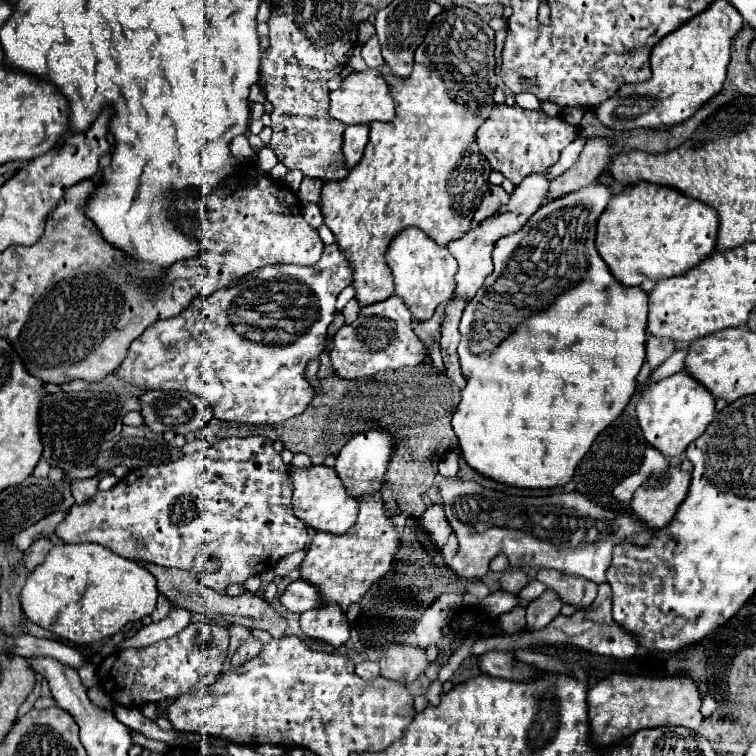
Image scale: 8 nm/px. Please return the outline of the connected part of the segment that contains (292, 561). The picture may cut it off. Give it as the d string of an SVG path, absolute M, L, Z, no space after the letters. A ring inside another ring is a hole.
M300 550L300 552L294 552L294 554L288 554L288 556L284 556L284 558L274 566L274 572L276 572L278 576L286 576L288 572L296 570L302 560L304 560L304 552L302 552L302 550Z

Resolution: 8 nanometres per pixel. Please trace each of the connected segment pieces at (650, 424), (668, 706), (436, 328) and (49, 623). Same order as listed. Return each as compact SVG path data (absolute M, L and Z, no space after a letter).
M678 372L670 378L654 382L648 390L642 392L642 398L636 406L638 424L642 428L642 434L652 448L658 452L664 452L666 458L682 456L686 448L704 434L704 428L712 422L714 416L714 396L698 384L690 374Z
M612 674L588 690L586 702L588 702L590 742L594 744L594 748L600 750L622 742L640 728L684 726L688 730L698 730L702 724L700 714L702 700L698 694L698 686L688 676L646 678L646 676Z
M444 306L436 310L436 316L432 316L428 322L416 322L414 332L424 340L424 346L430 350L434 338L440 336L440 320L444 318Z
M58 544L28 576L20 604L24 616L72 644L90 644L114 636L126 624L150 616L156 608L156 578L140 564L116 556L102 544Z

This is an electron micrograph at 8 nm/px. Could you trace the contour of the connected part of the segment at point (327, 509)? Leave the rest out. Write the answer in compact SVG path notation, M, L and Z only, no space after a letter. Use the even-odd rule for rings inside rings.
M290 466L290 478L294 482L294 494L292 494L292 510L294 516L300 518L308 528L314 528L316 532L328 532L328 534L344 534L348 528L356 522L358 516L358 502L344 492L344 486L340 484L340 478L332 468L326 466L312 466L308 470Z

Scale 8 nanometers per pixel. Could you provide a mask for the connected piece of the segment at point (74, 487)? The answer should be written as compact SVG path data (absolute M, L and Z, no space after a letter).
M70 478L70 490L76 498L76 504L82 504L86 500L90 500L90 496L94 496L98 492L98 478L88 478L88 480L76 480Z

